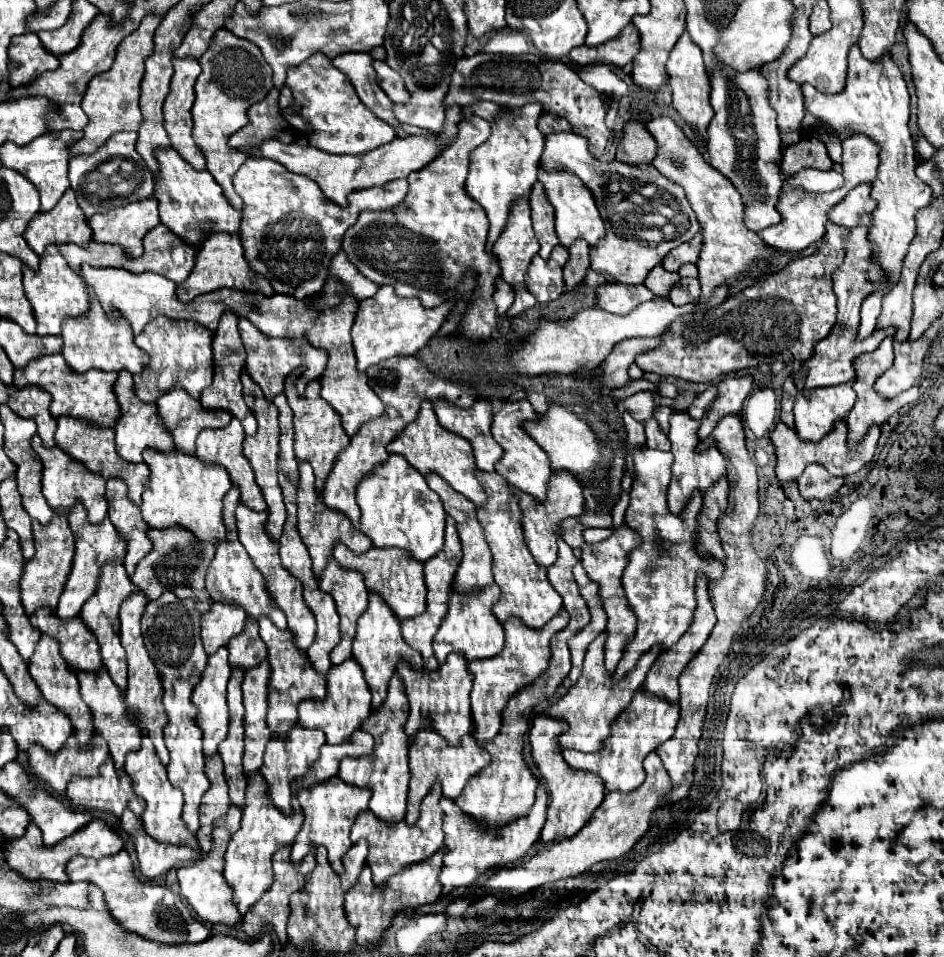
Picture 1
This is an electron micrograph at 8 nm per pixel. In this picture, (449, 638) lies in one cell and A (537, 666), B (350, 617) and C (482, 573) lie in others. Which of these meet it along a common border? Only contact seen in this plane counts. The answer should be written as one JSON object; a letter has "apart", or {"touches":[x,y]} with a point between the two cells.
{"A":{"touches":[498,652]},"B":"apart","C":{"touches":[472,590]}}

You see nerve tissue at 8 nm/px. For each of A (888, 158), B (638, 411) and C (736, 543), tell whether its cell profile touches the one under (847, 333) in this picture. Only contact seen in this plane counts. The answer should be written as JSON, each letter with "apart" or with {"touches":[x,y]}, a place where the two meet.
{"A":{"touches":[874,292]},"B":"apart","C":"apart"}

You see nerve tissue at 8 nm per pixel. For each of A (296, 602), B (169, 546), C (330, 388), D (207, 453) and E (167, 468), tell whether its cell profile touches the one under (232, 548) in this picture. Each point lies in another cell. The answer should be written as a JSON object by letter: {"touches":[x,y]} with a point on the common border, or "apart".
{"A":{"touches":[257,567]},"B":{"touches":[206,574]},"C":"apart","D":{"touches":[239,490]},"E":{"touches":[222,516]}}

